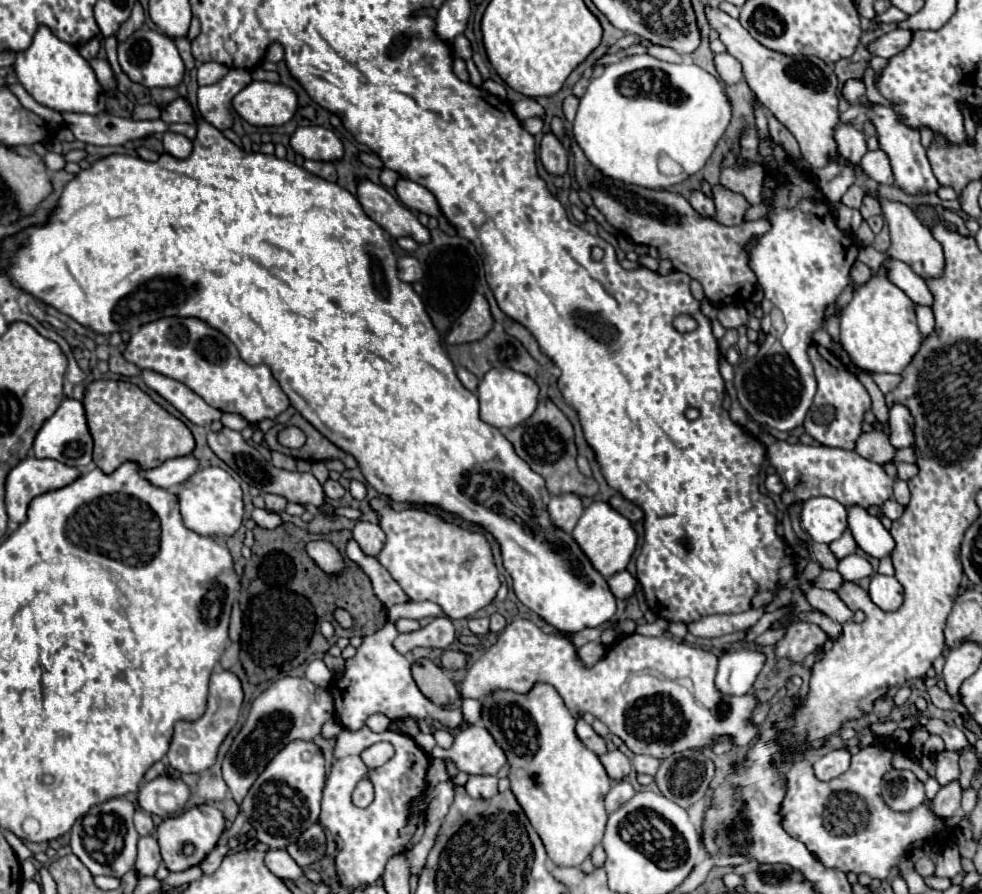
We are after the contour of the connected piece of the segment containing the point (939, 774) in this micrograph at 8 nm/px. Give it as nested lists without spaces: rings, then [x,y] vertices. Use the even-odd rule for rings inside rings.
[[[941,751],[937,753],[937,769],[935,769],[935,779],[945,785],[953,779],[959,777],[959,753],[957,751]]]

